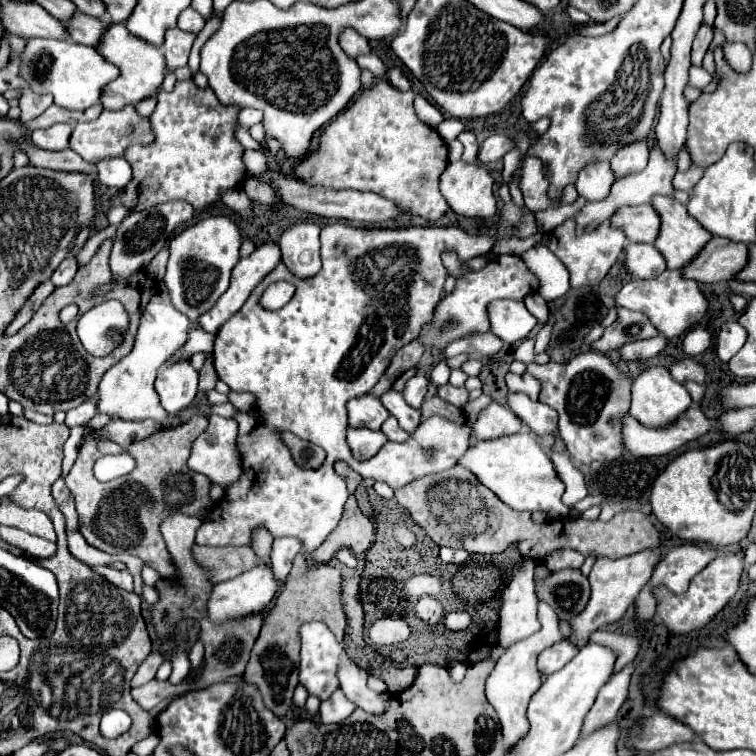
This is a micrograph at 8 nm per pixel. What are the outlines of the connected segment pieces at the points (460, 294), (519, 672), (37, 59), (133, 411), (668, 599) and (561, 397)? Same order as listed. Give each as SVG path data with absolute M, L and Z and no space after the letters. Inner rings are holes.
M497 256L485 268L471 272L471 274L465 274L463 278L457 280L455 292L445 296L439 302L439 306L435 308L433 322L423 328L419 340L427 348L443 350L447 346L447 342L453 342L459 336L465 336L471 332L487 332L489 330L487 306L493 300L499 300L499 298L523 300L527 294L533 294L537 290L537 286L539 286L539 282L527 270L525 262L519 256Z
M539 602L538 619L541 620L541 630L535 632L533 636L525 638L525 640L515 642L513 646L509 646L507 652L499 658L499 662L497 662L495 670L491 672L491 676L487 678L487 698L489 698L491 706L495 708L495 712L499 714L501 730L503 730L503 750L505 752L515 748L519 738L527 736L527 730L529 730L527 704L529 704L531 696L541 686L541 674L535 668L539 650L543 650L547 646L553 646L555 642L563 640L563 636L559 632L559 618L557 618L555 610L549 608L545 602Z
M31 38L27 40L21 58L21 76L29 82L31 90L37 94L53 94L55 104L67 110L85 110L99 104L101 90L121 72L117 66L107 62L97 48L75 44L71 40L51 40L51 38Z
M159 282L157 294L151 298L145 312L141 314L141 326L135 338L135 348L123 360L119 360L111 370L107 370L107 374L99 382L97 412L109 414L111 418L121 418L121 420L155 418L163 422L167 412L159 404L153 382L159 366L163 366L187 342L189 328L191 328L189 318L171 306L167 290Z
M743 552L721 554L691 580L689 590L685 594L671 594L665 586L655 586L655 600L657 600L655 616L667 626L667 630L671 634L679 634L679 636L685 636L685 634L709 624L737 594L739 584L741 584L741 576L745 572L743 556L745 556Z
M589 350L577 354L565 364L531 362L527 370L543 384L539 400L557 410L559 436L563 438L571 458L615 460L625 454L623 438L619 438L619 424L611 418L619 418L629 410L631 378L623 374L605 354Z

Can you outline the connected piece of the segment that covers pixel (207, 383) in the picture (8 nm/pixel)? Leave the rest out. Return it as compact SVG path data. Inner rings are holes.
M202 369L202 371L200 371L199 373L199 384L198 384L199 392L207 394L209 390L213 390L213 388L215 388L217 381L218 377L216 371L215 374L209 374L209 376L207 376L207 374L205 374L205 372L203 372Z

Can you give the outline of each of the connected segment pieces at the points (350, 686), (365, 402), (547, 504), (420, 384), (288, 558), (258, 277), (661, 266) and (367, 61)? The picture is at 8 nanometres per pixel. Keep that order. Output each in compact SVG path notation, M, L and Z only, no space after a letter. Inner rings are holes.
M347 658L343 660L339 668L339 682L341 682L341 690L345 692L345 696L357 708L373 716L385 714L387 706L391 706L391 694L377 694L371 688L367 688L367 674L359 670L359 666L355 666Z
M373 394L349 400L347 412L349 412L349 426L363 426L371 430L379 430L381 424L389 418L389 412L381 406L381 400Z
M517 432L487 442L475 440L457 464L473 472L483 486L515 510L541 510L551 518L563 518L569 514L569 508L561 502L565 486L559 482L551 458L541 450L529 432Z
M415 374L403 390L405 402L413 408L421 408L423 400L425 400L425 394L427 394L427 386L429 386L429 378L425 374Z
M275 538L273 542L273 550L271 550L271 566L275 576L283 582L285 576L291 570L291 562L295 558L295 554L299 554L301 550L301 542L299 538Z
M263 244L249 258L241 258L231 273L231 284L219 302L199 318L199 324L207 332L217 332L227 318L231 318L249 298L251 290L281 262L277 244Z
M629 244L625 248L625 266L633 278L655 278L667 268L667 262L653 244Z
M367 54L367 56L357 56L355 58L357 64L363 68L363 70L369 70L369 72L375 72L375 76L379 74L385 74L387 72L387 66L381 62L379 56L375 54Z

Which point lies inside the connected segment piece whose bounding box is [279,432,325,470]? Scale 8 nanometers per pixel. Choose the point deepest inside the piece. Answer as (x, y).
(307, 455)

